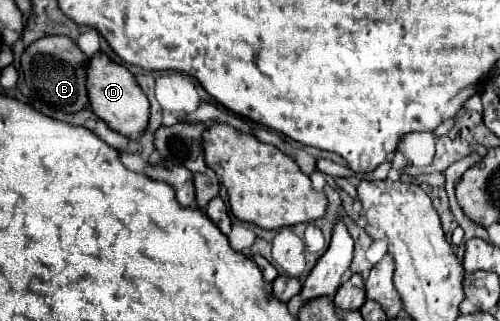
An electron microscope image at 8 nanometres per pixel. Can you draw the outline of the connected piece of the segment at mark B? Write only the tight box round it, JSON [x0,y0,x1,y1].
[21,35,89,113]

